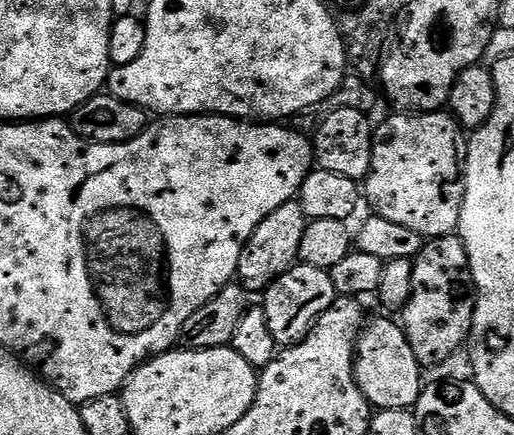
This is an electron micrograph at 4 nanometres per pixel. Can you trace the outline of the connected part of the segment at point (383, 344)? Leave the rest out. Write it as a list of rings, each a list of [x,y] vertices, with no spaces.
[[[373,319],[362,329],[357,340],[357,353],[353,359],[353,371],[357,386],[368,400],[370,407],[377,410],[413,410],[421,398],[423,368],[411,352],[404,329],[393,319]]]

